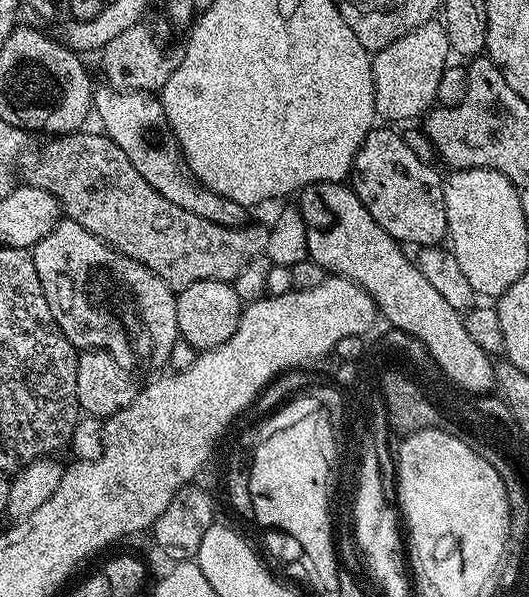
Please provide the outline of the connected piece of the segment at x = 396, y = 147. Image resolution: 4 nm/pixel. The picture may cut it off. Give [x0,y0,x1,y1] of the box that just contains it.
[349,125,448,248]

